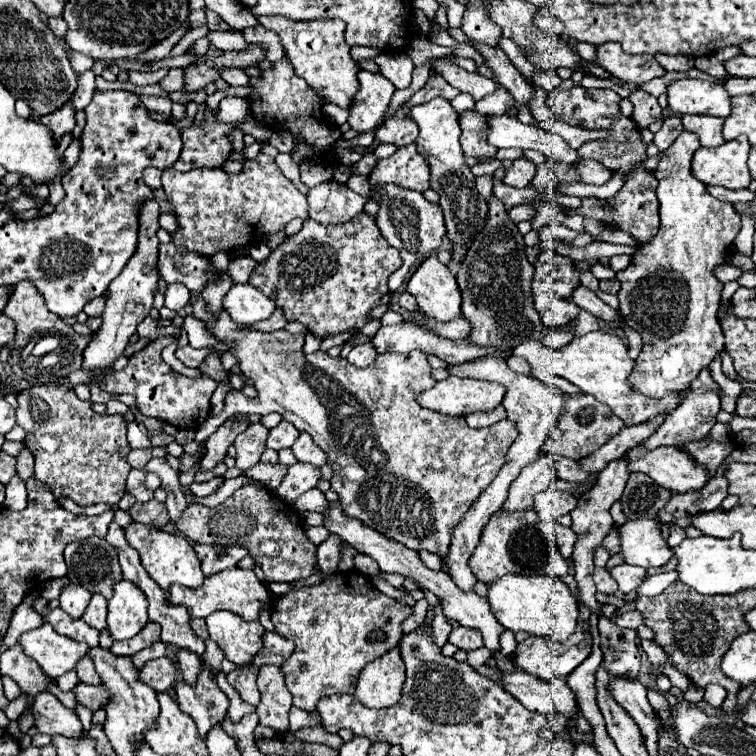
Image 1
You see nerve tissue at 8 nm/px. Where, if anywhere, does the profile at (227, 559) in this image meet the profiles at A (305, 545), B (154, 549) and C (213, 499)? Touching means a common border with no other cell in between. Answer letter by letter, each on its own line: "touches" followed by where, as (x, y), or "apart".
A: touches (224, 545)
B: touches (199, 559)
C: apart

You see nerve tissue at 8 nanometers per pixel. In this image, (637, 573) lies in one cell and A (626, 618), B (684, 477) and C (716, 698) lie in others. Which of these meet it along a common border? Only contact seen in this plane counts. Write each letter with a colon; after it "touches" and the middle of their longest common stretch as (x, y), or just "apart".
A: apart
B: apart
C: apart

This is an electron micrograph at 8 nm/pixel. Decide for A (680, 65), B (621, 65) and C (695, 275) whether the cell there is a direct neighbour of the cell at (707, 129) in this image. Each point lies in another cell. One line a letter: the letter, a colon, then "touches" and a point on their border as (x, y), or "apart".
A: apart
B: apart
C: touches (696, 134)

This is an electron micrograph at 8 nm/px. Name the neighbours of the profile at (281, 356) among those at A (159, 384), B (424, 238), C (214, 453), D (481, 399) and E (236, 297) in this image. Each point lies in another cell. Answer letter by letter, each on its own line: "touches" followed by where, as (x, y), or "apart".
A: touches (203, 422)
B: apart
C: touches (217, 428)
D: touches (432, 409)
E: touches (230, 317)

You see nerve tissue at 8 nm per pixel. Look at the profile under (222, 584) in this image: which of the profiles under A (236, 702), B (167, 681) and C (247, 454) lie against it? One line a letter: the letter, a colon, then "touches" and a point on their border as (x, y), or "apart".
A: apart
B: apart
C: apart

